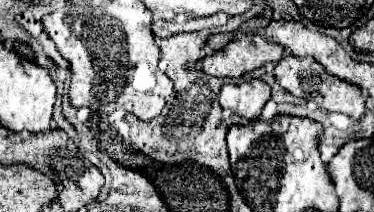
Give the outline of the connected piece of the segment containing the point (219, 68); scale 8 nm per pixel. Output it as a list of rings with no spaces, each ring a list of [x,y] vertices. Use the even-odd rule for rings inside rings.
[[[250,34],[230,40],[222,50],[202,58],[200,62],[190,62],[188,68],[216,78],[240,78],[242,74],[252,72],[266,62],[278,62],[282,56],[282,46],[268,42],[260,34]]]

